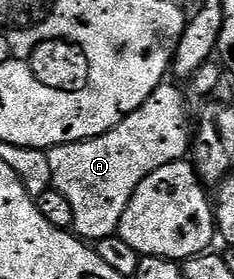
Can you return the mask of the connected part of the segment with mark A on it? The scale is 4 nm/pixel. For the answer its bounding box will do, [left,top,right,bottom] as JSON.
[47,83,190,243]

